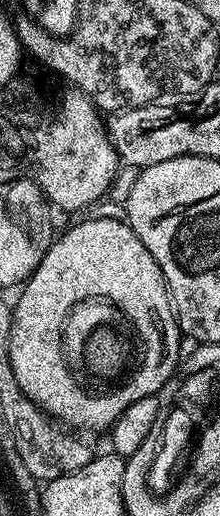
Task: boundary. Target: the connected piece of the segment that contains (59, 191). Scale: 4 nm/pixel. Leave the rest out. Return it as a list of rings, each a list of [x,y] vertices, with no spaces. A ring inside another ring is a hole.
[[[67,86],[65,90],[57,100],[62,107],[58,119],[48,121],[41,132],[42,139],[34,143],[39,165],[36,182],[55,208],[78,211],[81,207],[89,208],[109,192],[120,160],[98,108],[78,87]],[[84,127],[90,127],[90,133]]]

